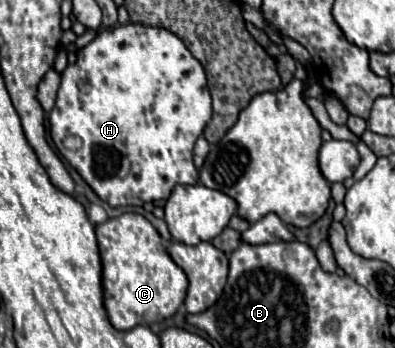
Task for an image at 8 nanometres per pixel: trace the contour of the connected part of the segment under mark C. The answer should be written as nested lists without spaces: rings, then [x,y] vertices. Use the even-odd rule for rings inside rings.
[[[124,213],[96,225],[102,259],[104,307],[116,329],[132,329],[172,317],[186,299],[188,279],[166,253],[158,231],[138,213]]]

